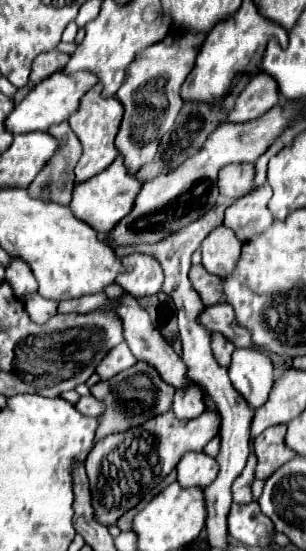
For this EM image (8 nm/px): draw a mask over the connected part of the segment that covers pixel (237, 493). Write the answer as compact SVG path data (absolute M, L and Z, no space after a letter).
M250 454L248 456L248 462L246 462L246 468L242 470L242 474L232 484L232 500L236 504L248 504L252 500L250 486L254 482L254 468L256 468L256 456Z

